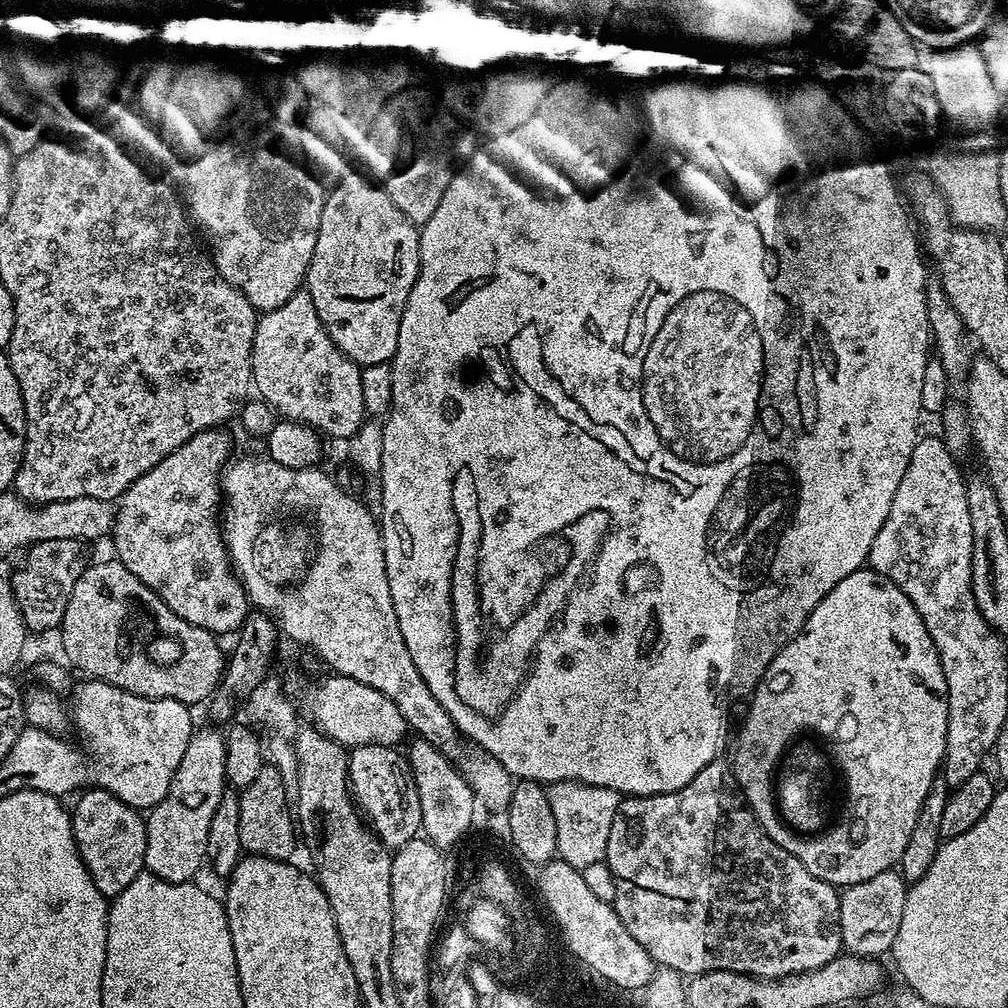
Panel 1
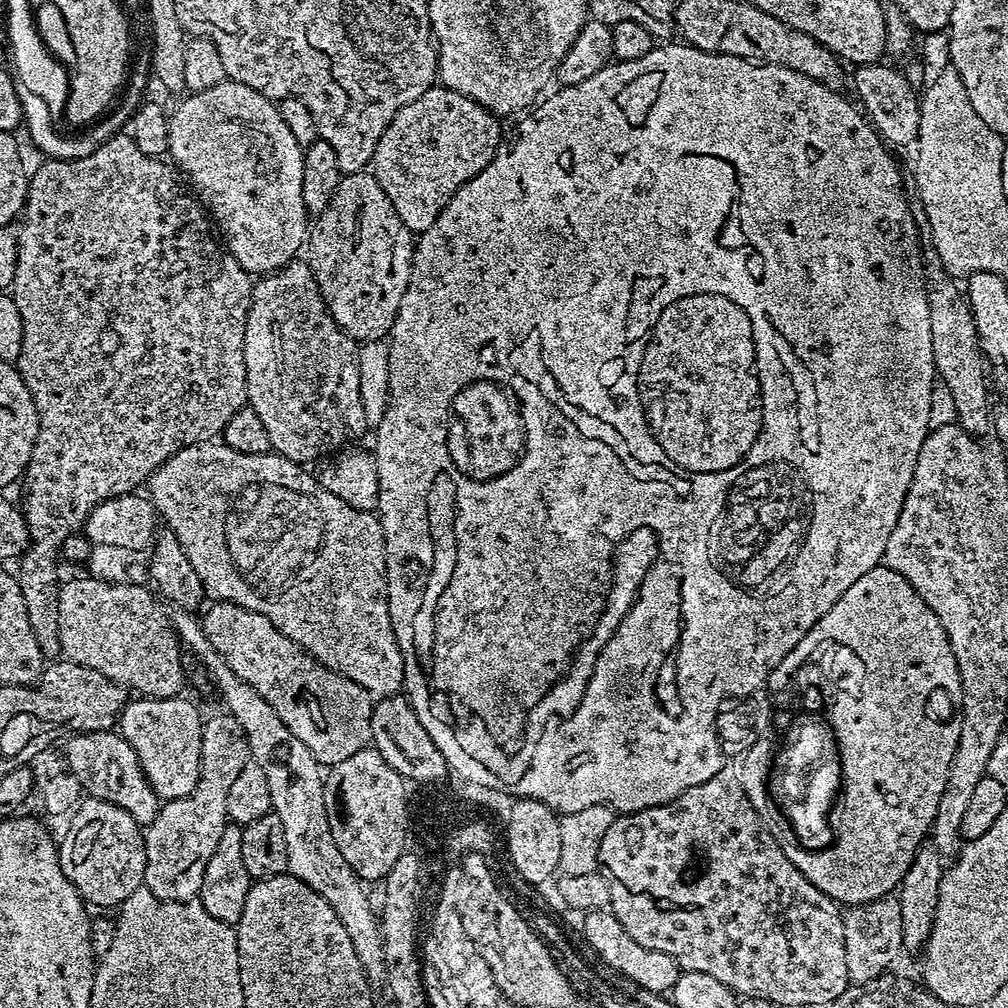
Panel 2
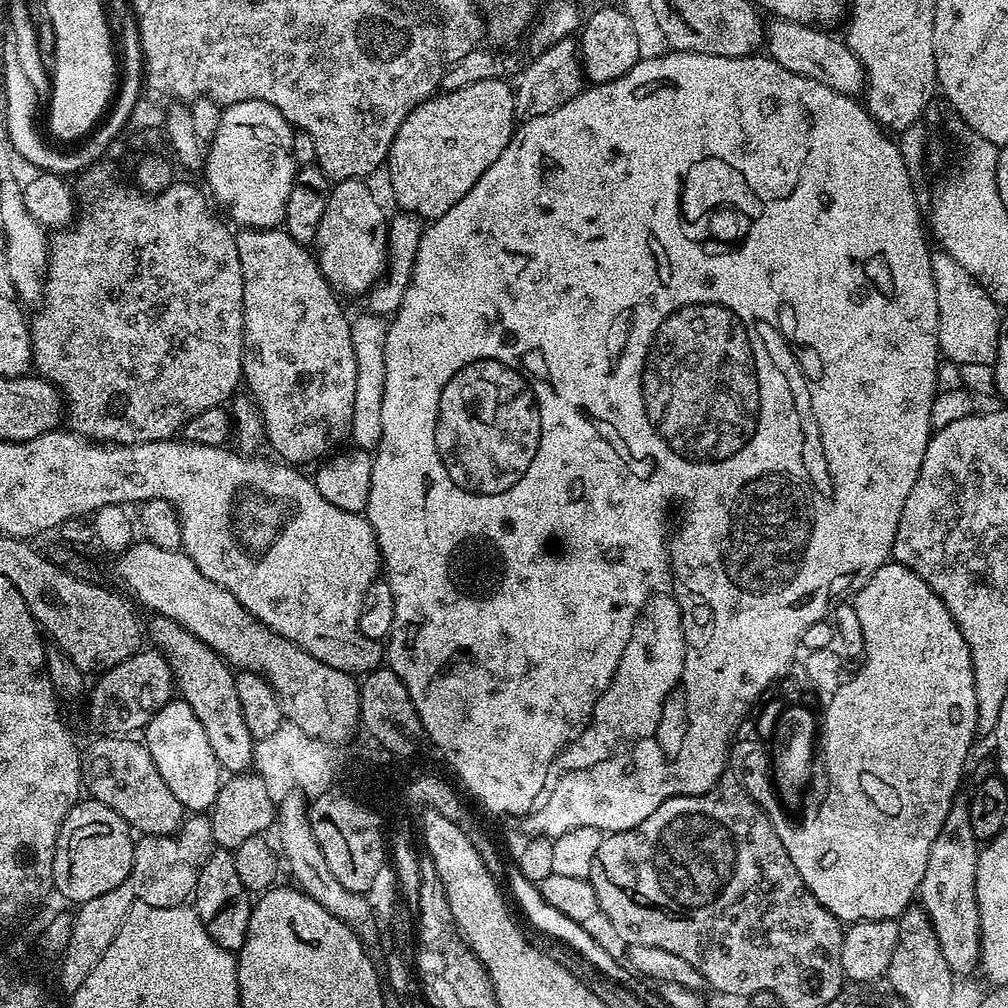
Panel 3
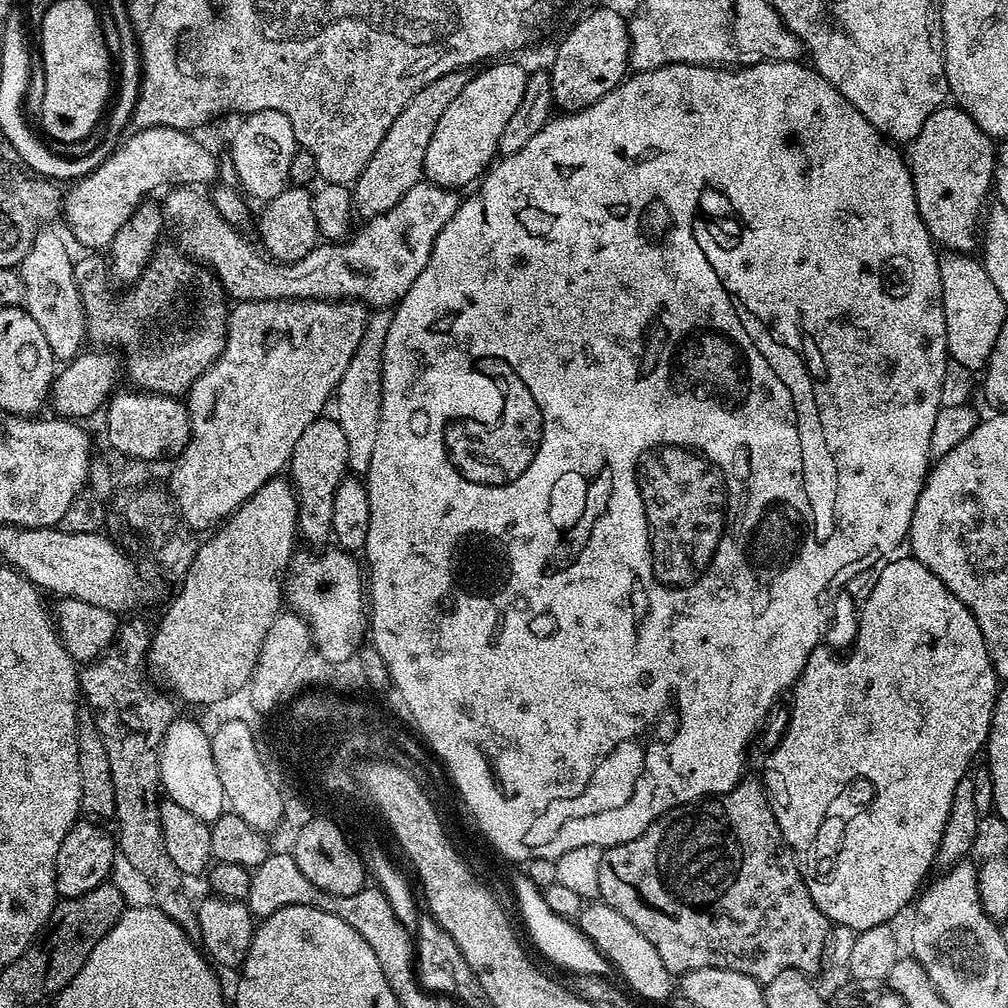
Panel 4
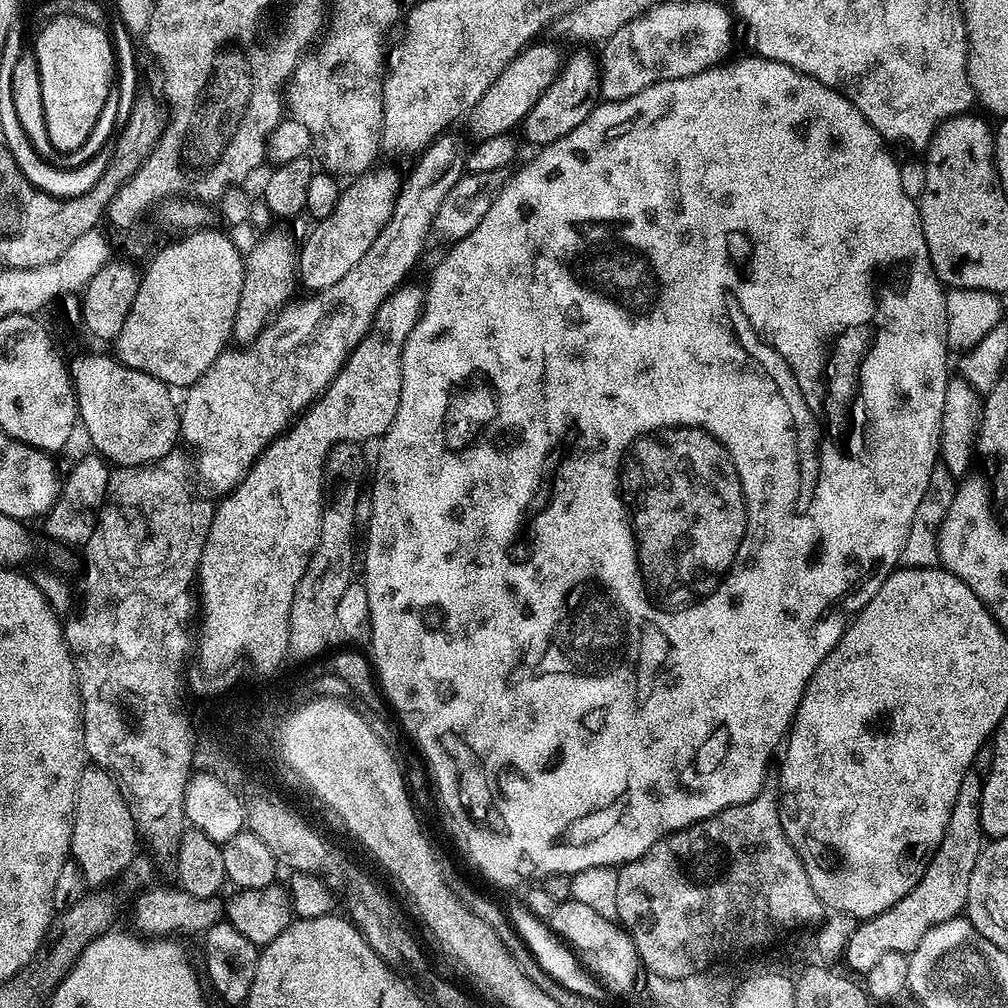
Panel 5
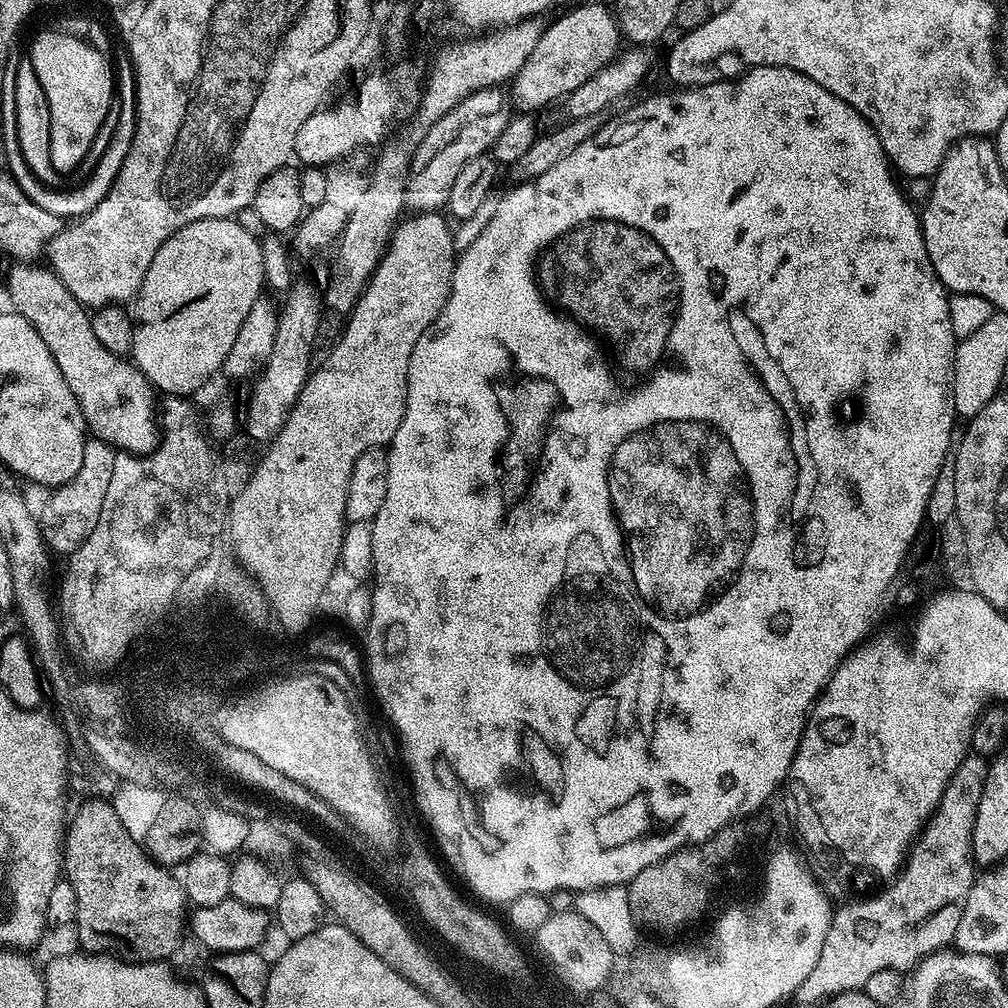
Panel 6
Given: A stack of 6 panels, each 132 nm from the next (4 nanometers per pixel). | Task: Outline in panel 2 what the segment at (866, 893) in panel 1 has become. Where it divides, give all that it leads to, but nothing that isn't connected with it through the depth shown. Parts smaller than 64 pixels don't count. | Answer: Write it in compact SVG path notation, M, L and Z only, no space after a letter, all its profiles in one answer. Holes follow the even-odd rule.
M889 894L865 904L851 905L843 913L846 970L853 984L870 982L887 973L888 963L901 951L902 912L898 910L895 895Z

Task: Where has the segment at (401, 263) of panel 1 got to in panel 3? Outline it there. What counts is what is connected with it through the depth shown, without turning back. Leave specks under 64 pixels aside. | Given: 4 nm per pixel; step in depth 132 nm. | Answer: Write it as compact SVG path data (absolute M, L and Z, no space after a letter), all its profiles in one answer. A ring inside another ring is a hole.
M363 179L337 181L332 192L327 195L326 210L323 211L321 225L314 245L314 255L319 263L322 274L337 293L349 292L356 296L367 293L368 289L384 275L388 262L388 220L380 209L380 204L365 185Z

